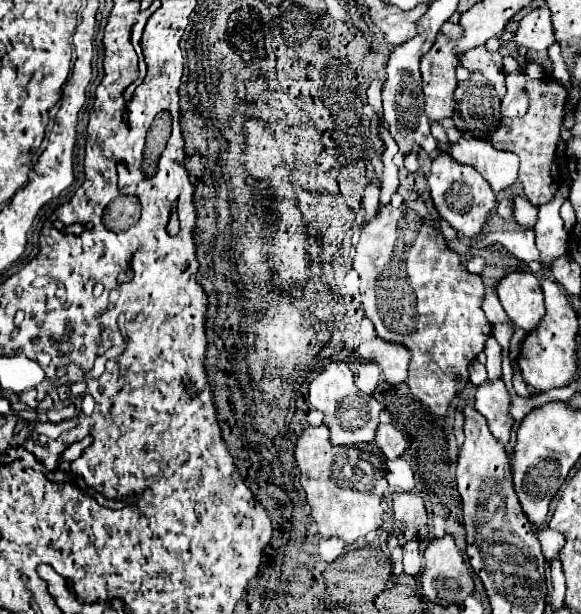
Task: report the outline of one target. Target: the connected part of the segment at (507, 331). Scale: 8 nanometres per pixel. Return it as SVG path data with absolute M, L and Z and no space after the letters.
M496 323L496 341L502 345L502 358L507 358L510 346L510 339L512 339L512 325L510 323Z

